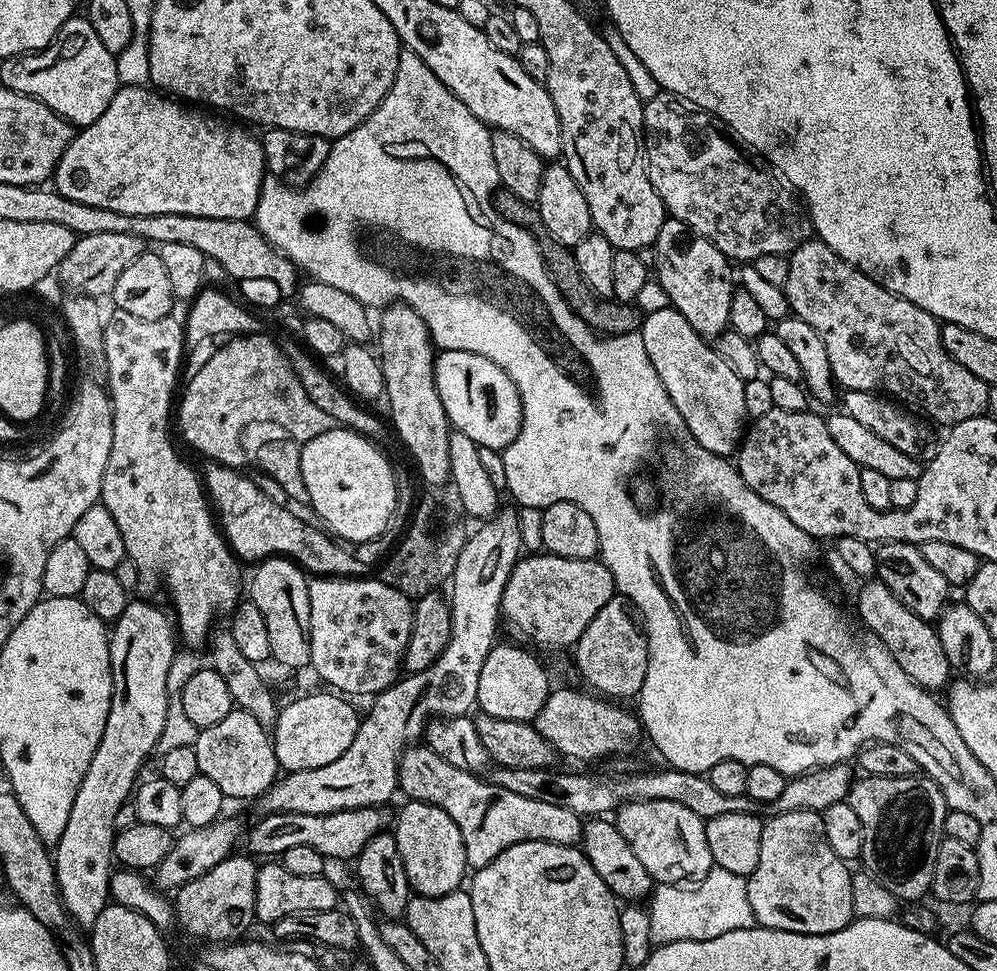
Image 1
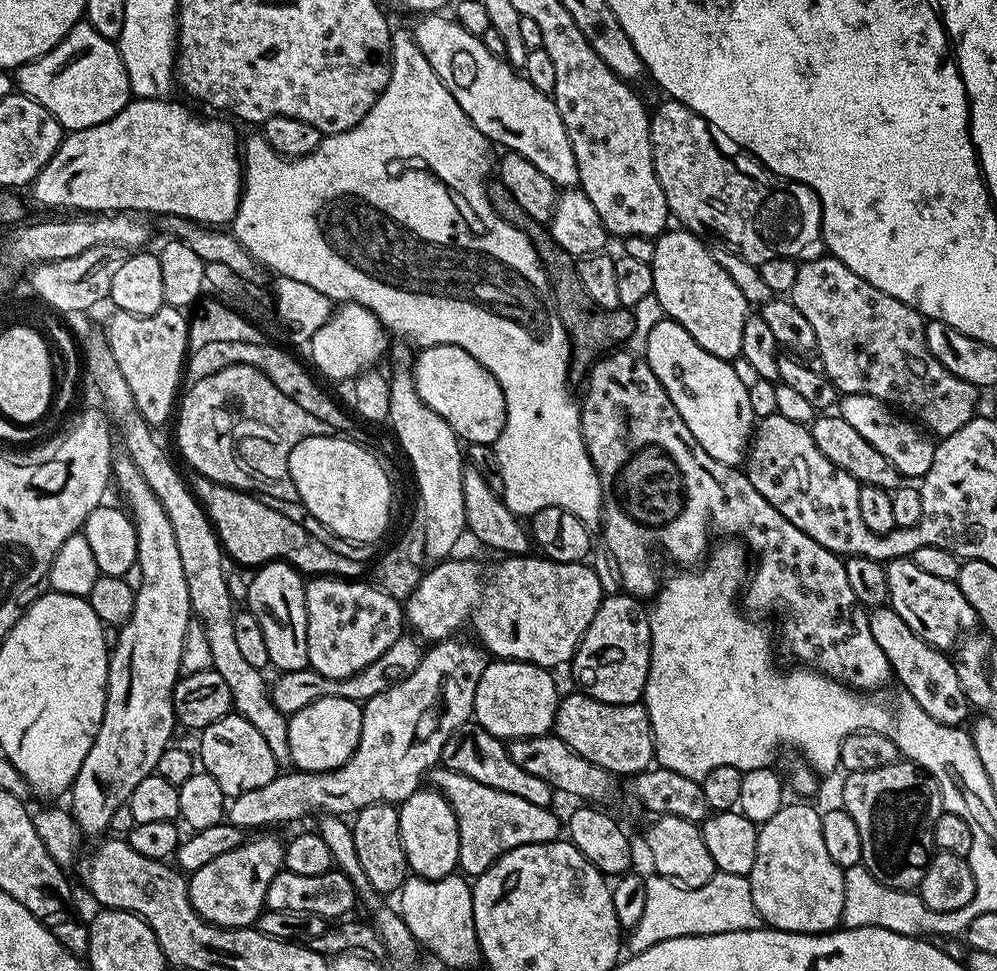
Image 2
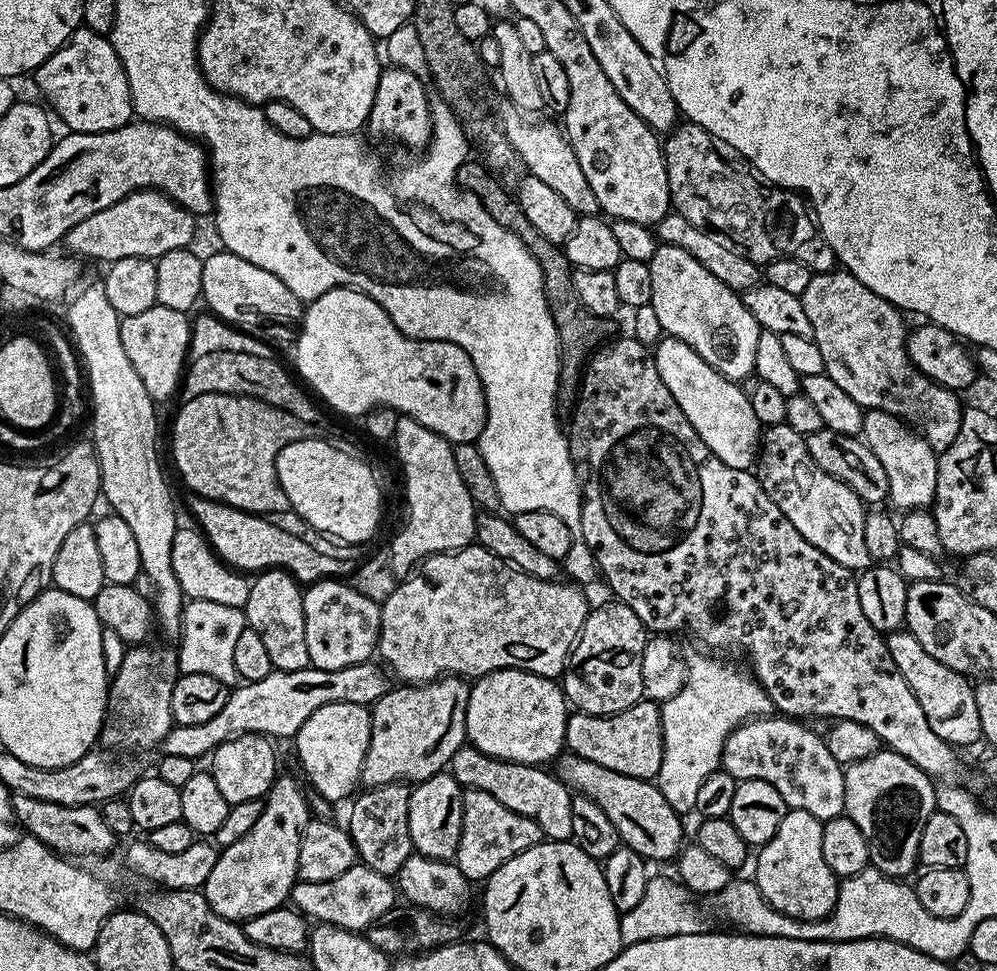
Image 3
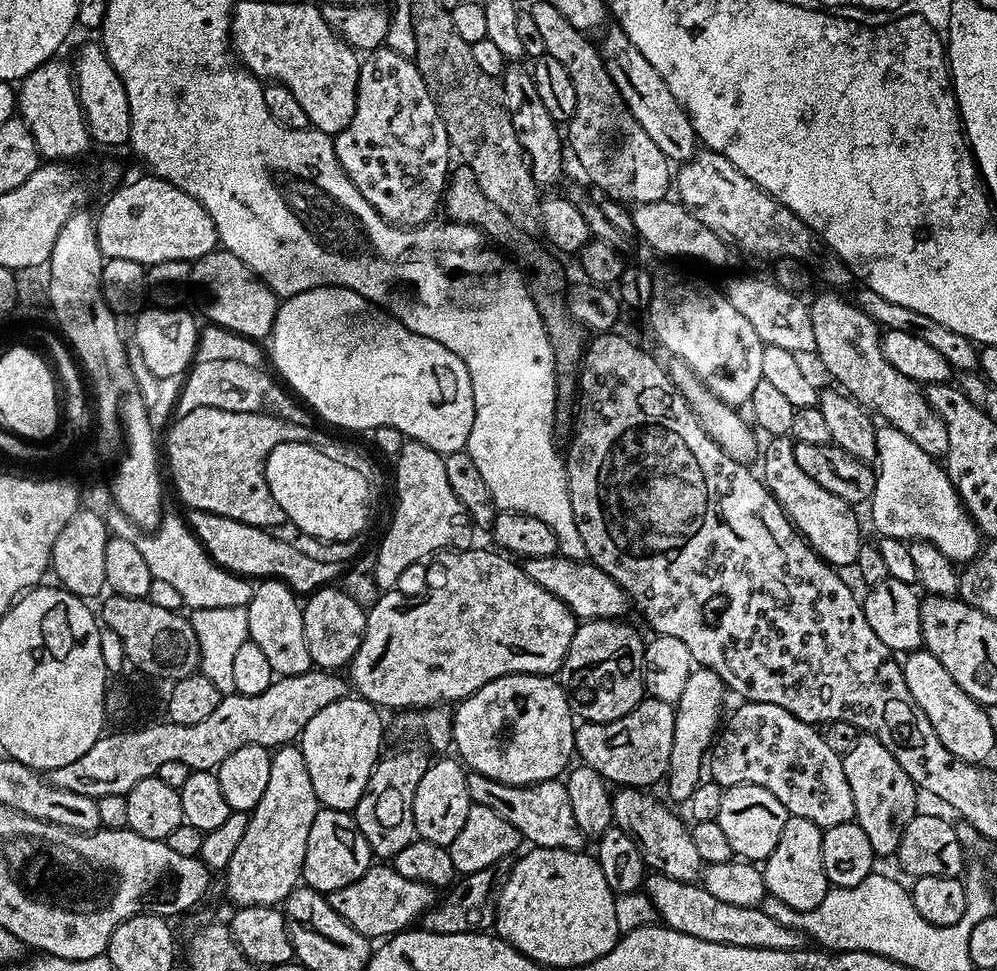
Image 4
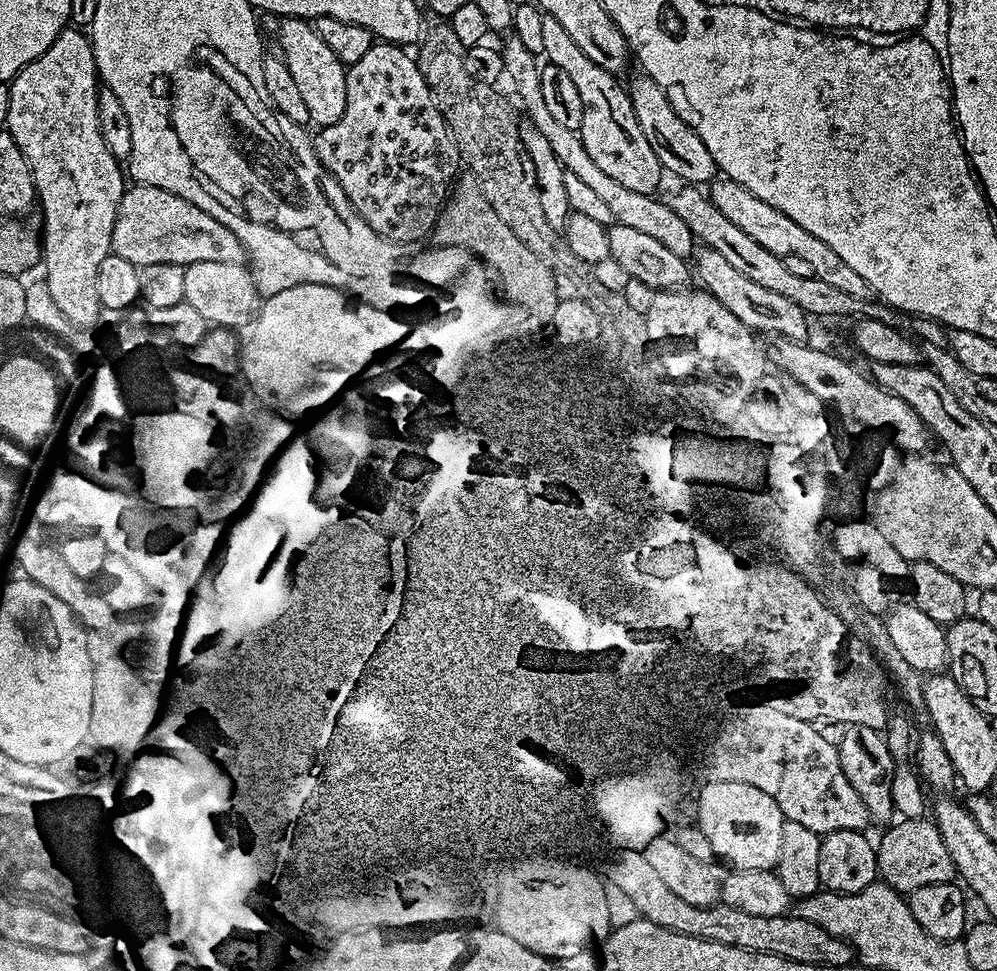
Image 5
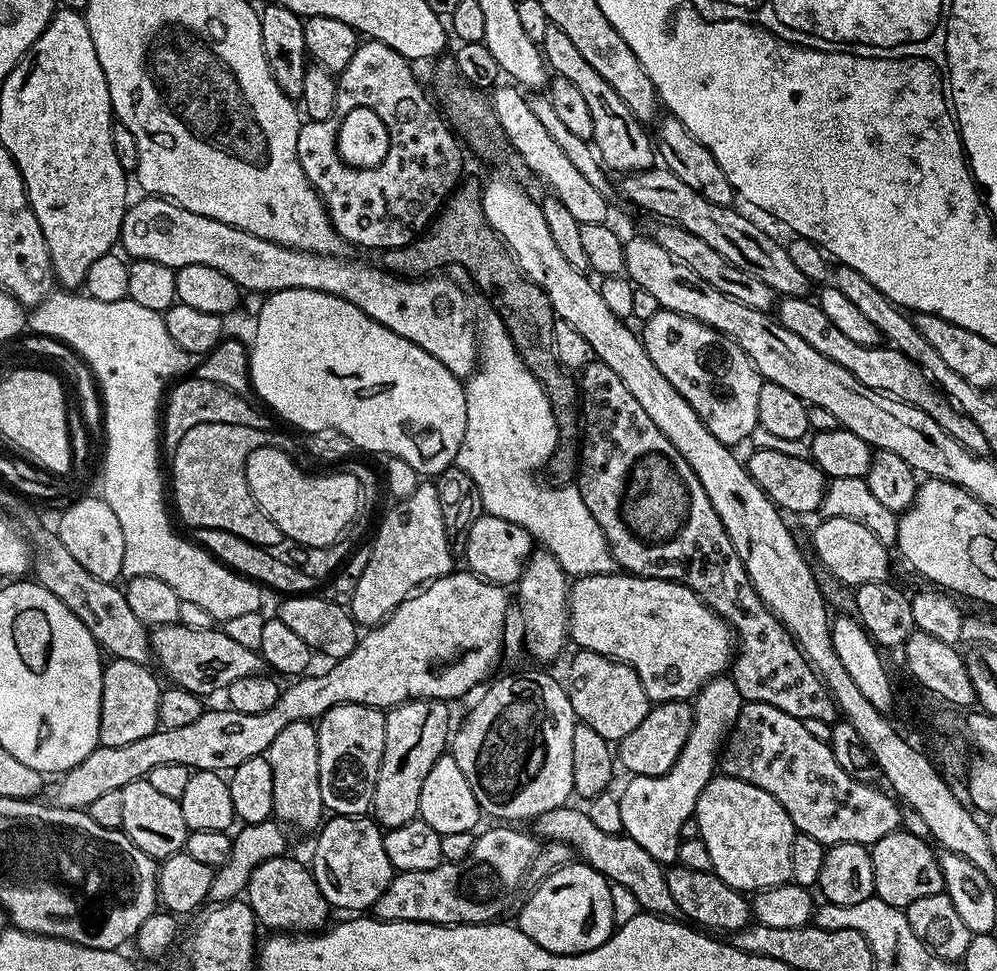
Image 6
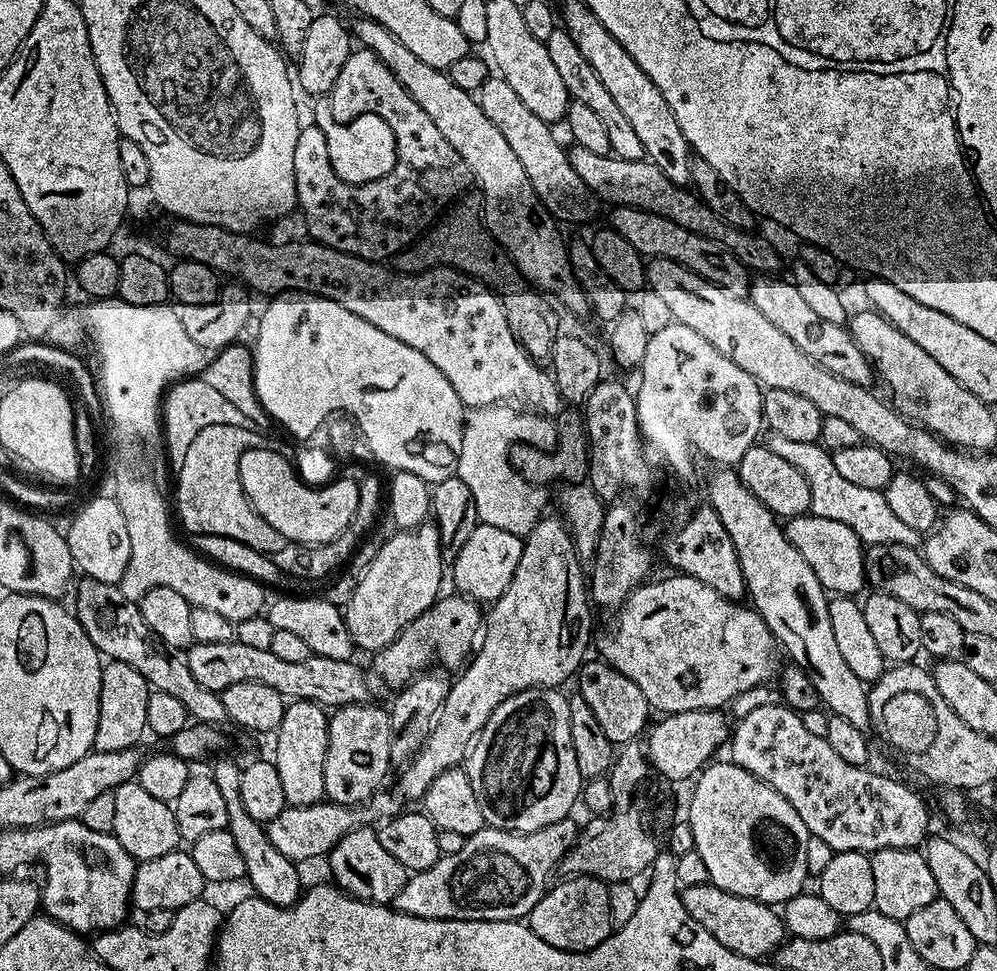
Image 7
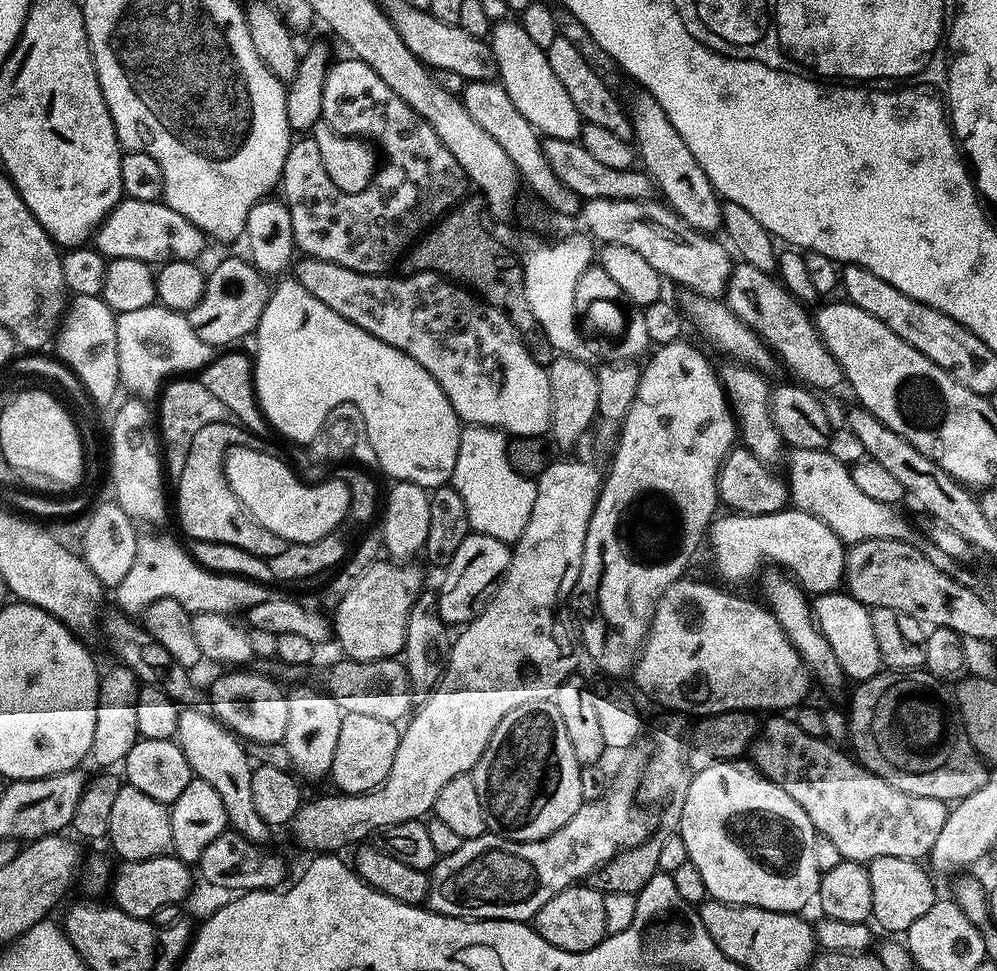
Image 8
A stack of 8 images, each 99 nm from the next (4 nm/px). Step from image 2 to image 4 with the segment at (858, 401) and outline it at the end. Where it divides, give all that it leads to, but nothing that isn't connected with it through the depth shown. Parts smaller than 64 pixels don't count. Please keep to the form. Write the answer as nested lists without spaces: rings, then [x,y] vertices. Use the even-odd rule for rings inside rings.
[[[880,426],[876,429],[876,451],[880,456],[880,468],[876,472],[876,489],[872,491],[870,507],[872,507],[872,524],[880,531],[881,537],[893,535],[897,538],[915,538],[920,542],[930,542],[940,552],[946,553],[948,559],[956,562],[959,556],[973,555],[972,547],[976,544],[977,529],[966,511],[956,485],[943,467],[938,465],[937,457],[926,454],[922,446],[918,446],[902,430],[891,426]]]

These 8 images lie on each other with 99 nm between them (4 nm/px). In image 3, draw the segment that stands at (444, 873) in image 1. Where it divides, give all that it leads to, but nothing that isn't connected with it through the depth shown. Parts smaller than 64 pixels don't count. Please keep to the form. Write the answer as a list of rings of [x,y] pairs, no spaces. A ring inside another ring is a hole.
[[[451,771],[435,772],[430,778],[419,781],[410,791],[410,842],[419,855],[435,860],[455,861],[458,842],[462,834],[462,814],[464,813],[465,789],[454,779]]]

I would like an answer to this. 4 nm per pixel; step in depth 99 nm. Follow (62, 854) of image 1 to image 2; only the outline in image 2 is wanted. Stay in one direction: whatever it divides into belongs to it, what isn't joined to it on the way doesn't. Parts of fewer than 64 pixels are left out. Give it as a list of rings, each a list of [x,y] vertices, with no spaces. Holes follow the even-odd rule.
[[[121,455],[113,463],[112,474],[115,487],[117,484],[121,494],[124,495],[123,503],[131,515],[138,534],[136,562],[142,568],[142,586],[136,592],[134,610],[130,618],[126,623],[119,625],[117,632],[120,633],[117,634],[116,640],[114,636],[108,658],[108,693],[102,722],[98,726],[94,746],[90,746],[90,754],[86,754],[76,775],[76,781],[70,789],[70,797],[72,796],[70,811],[85,837],[100,835],[103,837],[109,831],[114,810],[127,804],[130,794],[134,794],[134,786],[138,786],[142,778],[155,773],[158,758],[162,758],[164,751],[173,743],[172,731],[178,728],[178,721],[172,705],[172,691],[181,677],[180,659],[187,626],[194,620],[181,555],[175,542],[170,518],[167,517],[162,502],[155,496],[154,490],[147,484],[146,478],[142,476],[138,466],[129,456]]]

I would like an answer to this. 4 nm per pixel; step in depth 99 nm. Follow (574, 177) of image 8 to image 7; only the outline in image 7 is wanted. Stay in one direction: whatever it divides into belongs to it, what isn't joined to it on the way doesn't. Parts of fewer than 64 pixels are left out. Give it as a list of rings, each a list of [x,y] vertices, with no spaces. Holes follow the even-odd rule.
[[[572,144],[567,149],[567,156],[570,166],[582,178],[582,182],[596,200],[597,198],[605,200],[608,206],[637,208],[646,210],[650,214],[658,214],[662,218],[670,218],[670,222],[678,222],[678,226],[686,226],[686,230],[694,234],[717,241],[720,247],[734,254],[734,258],[738,258],[738,262],[742,262],[744,267],[753,273],[772,274],[775,273],[772,271],[779,266],[780,256],[772,249],[770,241],[755,236],[755,231],[733,228],[725,224],[714,214],[714,210],[696,195],[695,191],[670,182],[670,178],[666,178],[666,174],[662,174],[662,170],[658,170],[658,166],[654,166],[646,158],[627,160],[611,154],[607,156],[593,154],[591,150],[586,150],[586,146],[577,144]]]

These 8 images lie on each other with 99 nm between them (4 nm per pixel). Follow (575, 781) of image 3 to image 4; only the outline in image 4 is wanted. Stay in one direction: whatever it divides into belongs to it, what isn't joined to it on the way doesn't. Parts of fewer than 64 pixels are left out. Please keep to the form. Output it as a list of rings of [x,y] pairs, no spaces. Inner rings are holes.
[[[621,787],[612,798],[612,819],[615,827],[626,830],[638,846],[645,865],[675,880],[695,881],[702,872],[702,861],[694,847],[691,827],[683,824],[666,805],[639,788]]]

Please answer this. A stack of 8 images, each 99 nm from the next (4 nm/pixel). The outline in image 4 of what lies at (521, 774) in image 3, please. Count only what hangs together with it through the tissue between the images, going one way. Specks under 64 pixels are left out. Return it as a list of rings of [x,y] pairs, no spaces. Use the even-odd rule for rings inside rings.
[[[468,772],[468,789],[473,804],[490,806],[494,814],[506,818],[514,830],[518,830],[529,845],[537,848],[570,848],[573,850],[585,843],[586,837],[578,828],[574,809],[570,806],[570,794],[559,779],[543,780],[537,784],[503,784],[494,778],[486,778],[477,772]]]

